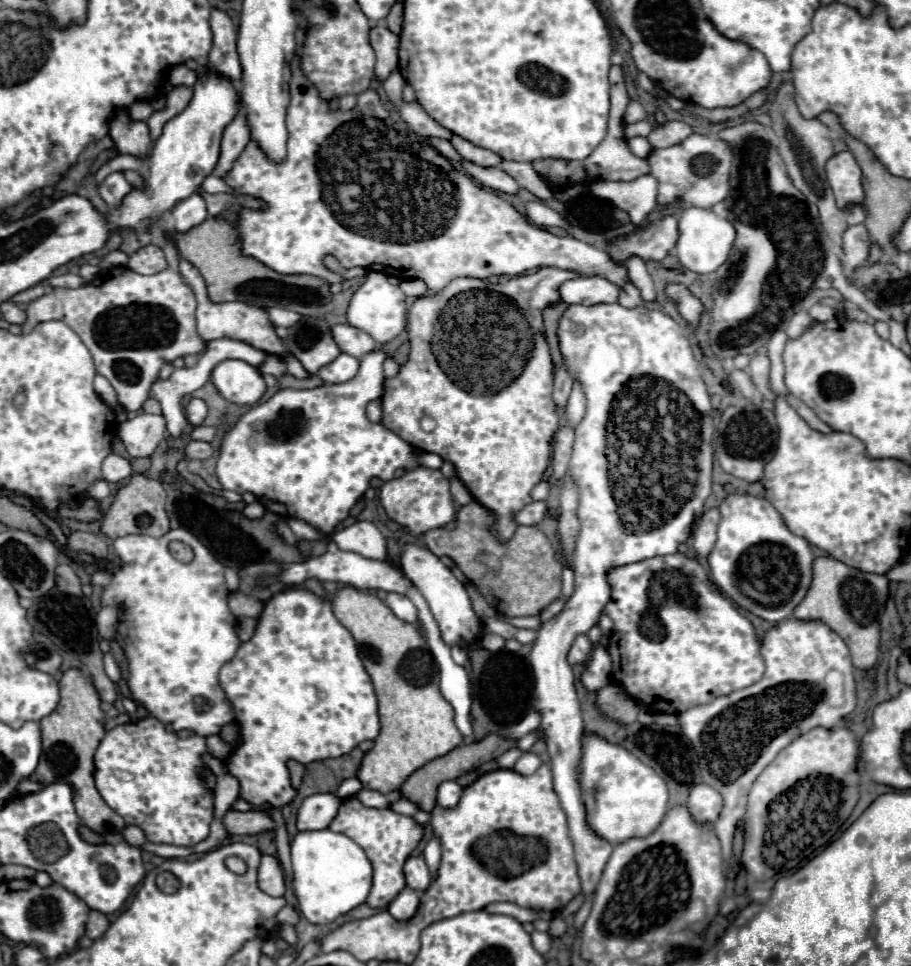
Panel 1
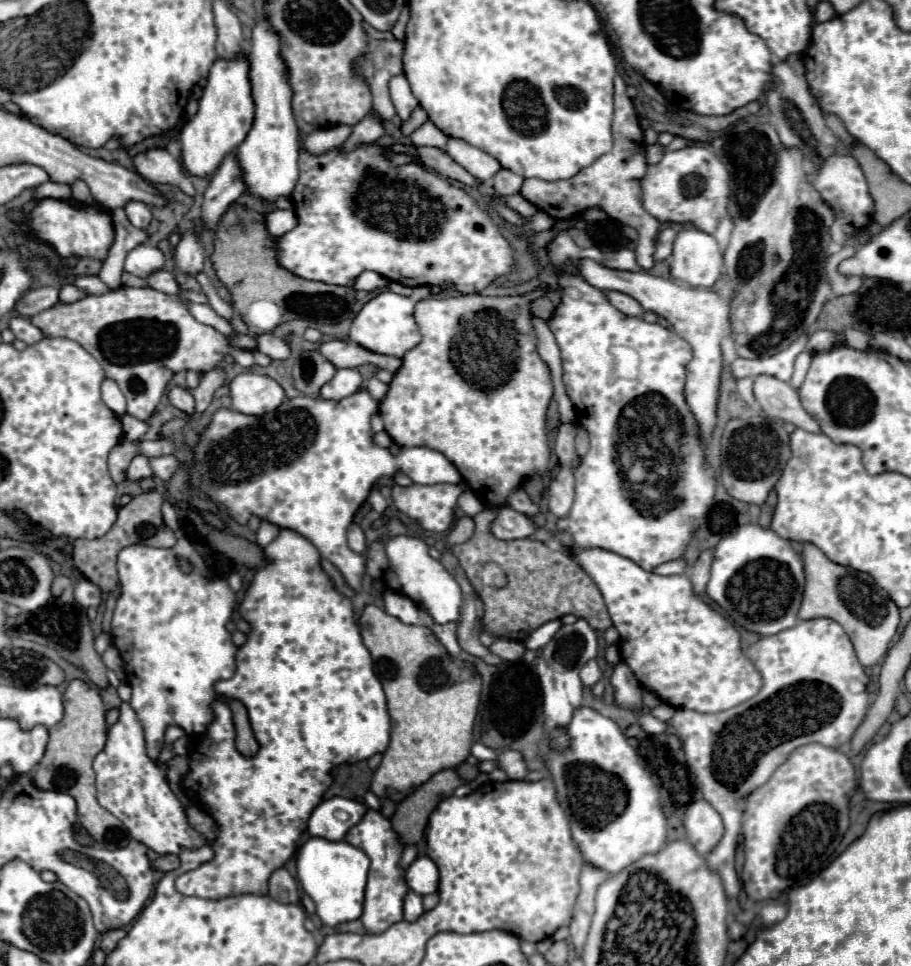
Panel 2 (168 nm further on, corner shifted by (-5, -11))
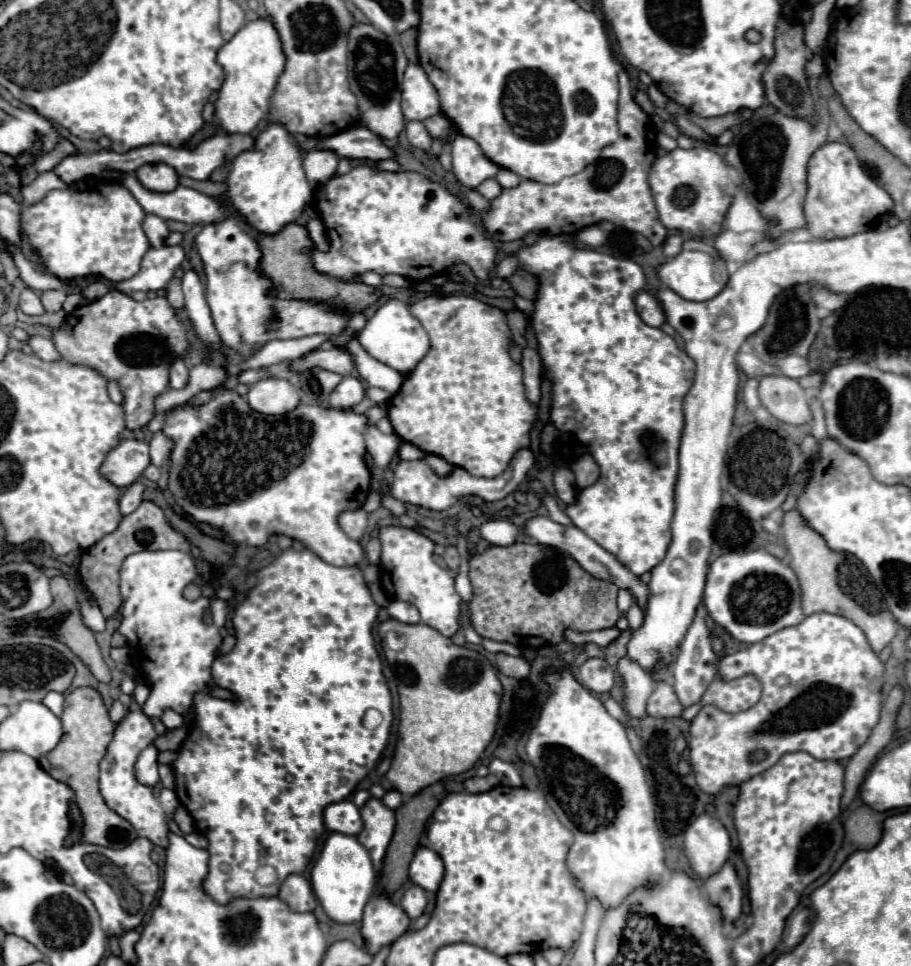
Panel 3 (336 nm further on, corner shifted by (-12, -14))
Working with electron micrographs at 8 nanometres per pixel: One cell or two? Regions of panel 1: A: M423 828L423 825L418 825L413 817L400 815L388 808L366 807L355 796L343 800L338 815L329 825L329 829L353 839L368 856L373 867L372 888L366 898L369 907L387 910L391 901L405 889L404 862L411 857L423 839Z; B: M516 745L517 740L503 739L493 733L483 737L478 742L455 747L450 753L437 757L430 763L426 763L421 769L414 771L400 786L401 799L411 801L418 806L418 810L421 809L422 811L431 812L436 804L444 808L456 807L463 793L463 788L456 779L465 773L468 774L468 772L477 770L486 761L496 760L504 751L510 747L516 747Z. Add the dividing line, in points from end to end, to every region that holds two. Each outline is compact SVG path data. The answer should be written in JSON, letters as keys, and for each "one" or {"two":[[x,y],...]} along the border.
{"A":"one","B":{"two":[[455,780],[444,780],[438,786],[436,794],[437,803]]}}

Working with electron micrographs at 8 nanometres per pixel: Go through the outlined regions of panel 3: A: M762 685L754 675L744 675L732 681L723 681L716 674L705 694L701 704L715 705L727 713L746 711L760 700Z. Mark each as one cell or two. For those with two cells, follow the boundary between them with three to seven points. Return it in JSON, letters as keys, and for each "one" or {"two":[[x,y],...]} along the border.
{"A":"one"}

